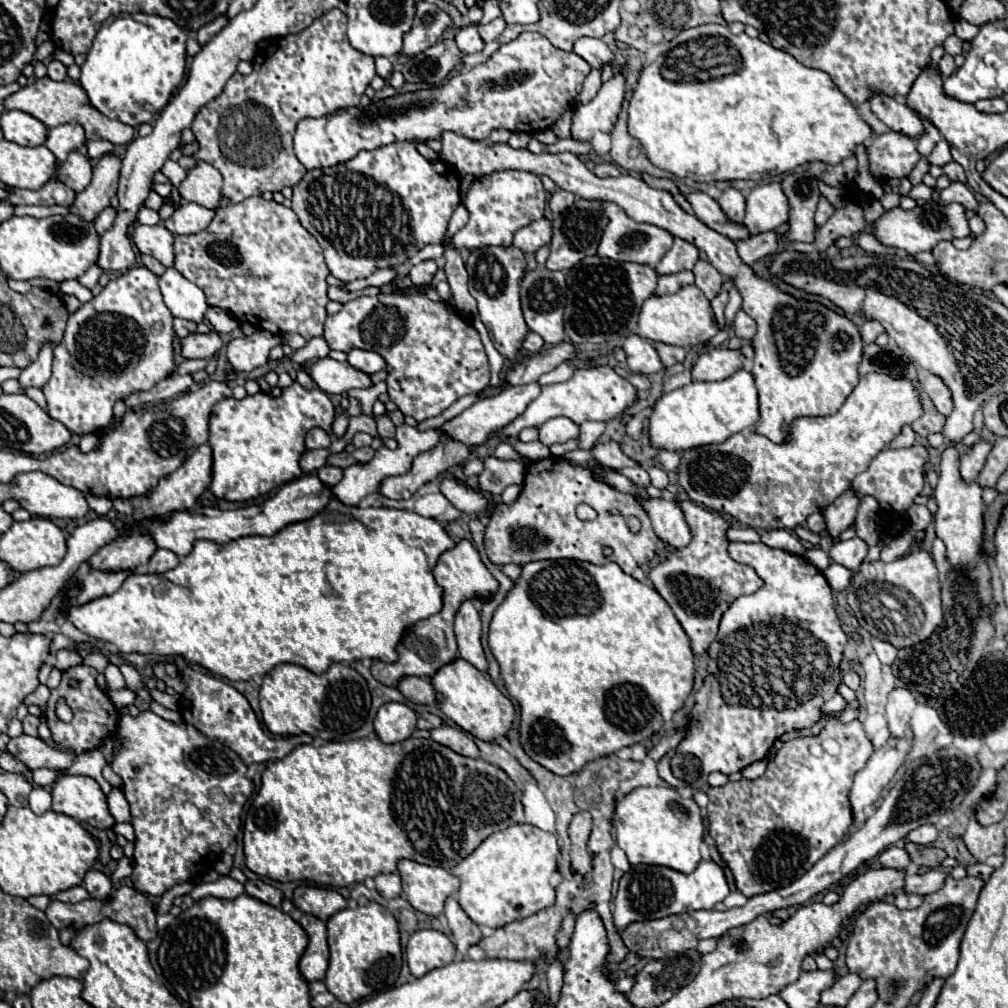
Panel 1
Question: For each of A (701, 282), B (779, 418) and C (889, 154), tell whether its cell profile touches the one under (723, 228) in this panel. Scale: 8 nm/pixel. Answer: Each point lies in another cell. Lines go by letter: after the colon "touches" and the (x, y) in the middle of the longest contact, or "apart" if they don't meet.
A: apart
B: touches (712, 228)
C: apart

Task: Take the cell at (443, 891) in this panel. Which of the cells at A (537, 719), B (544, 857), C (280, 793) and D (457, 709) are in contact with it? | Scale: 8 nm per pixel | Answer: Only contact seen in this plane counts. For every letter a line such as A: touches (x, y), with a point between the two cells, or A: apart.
A: apart
B: touches (458, 879)
C: touches (424, 863)
D: apart

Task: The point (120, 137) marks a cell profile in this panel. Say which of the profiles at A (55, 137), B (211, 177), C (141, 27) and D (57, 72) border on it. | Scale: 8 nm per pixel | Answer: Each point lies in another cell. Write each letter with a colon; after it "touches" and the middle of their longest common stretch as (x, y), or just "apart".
A: touches (76, 123)
B: apart
C: touches (100, 110)
D: touches (55, 79)

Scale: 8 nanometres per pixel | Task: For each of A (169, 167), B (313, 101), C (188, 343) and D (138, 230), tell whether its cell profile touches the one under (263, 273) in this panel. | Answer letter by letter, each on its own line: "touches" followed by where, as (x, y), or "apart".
A: apart
B: touches (242, 200)
C: apart
D: touches (173, 251)

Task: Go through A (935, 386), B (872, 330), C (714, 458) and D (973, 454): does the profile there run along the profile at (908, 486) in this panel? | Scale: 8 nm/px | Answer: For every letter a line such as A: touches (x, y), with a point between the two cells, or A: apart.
A: apart
B: apart
C: touches (868, 465)
D: apart

